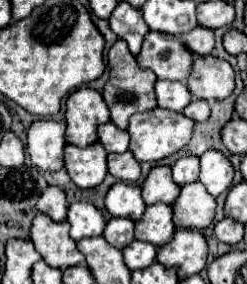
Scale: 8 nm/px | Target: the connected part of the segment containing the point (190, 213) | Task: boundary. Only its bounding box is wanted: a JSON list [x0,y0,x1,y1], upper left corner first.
[172,182,216,230]

